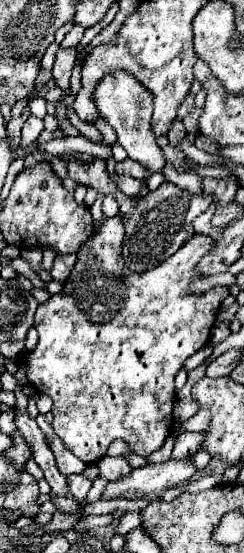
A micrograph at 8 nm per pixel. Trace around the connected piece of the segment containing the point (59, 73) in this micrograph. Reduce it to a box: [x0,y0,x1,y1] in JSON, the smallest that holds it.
[52,47,76,91]

